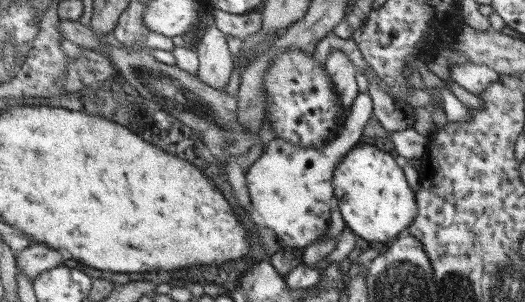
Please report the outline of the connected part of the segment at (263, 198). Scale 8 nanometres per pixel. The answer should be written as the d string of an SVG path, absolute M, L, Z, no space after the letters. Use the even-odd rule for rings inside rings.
M369 92L360 93L349 112L344 132L324 148L308 148L294 142L272 137L272 126L264 125L262 137L268 141L266 151L248 173L248 189L256 216L273 229L283 246L307 249L316 242L328 241L328 226L332 222L334 204L334 170L344 155L364 139L364 127L374 117L374 99Z

